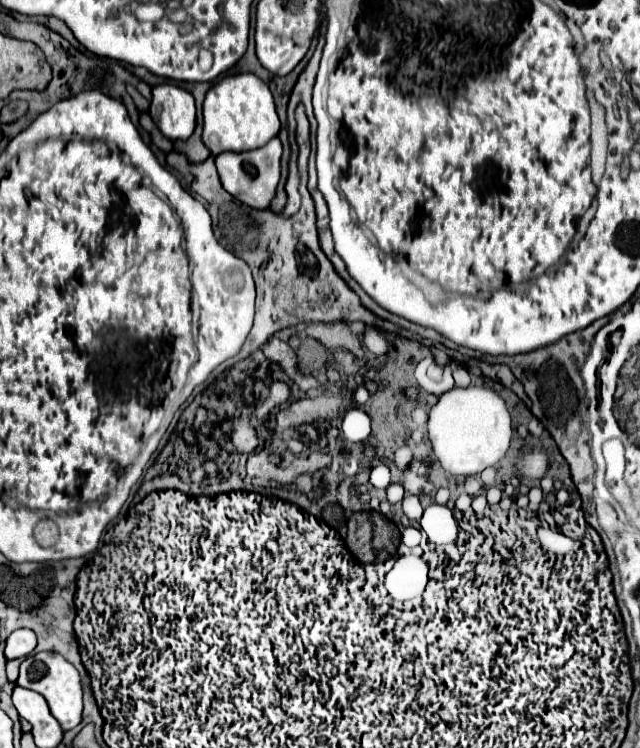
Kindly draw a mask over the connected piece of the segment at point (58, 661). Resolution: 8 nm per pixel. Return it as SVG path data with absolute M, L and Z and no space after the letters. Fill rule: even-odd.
M53 651L27 655L21 663L21 673L19 673L17 685L41 693L47 699L49 709L51 709L53 717L59 721L59 725L63 727L63 731L69 731L81 723L81 711L83 711L81 677L79 677L77 669L63 655L53 653Z

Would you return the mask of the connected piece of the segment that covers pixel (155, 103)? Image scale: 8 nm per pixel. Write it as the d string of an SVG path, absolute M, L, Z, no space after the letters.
M161 83L153 87L149 115L167 139L189 139L195 129L195 99L173 83Z

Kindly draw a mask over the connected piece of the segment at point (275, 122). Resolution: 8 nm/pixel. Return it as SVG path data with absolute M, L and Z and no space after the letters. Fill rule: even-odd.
M253 73L227 75L217 81L203 103L203 143L211 155L223 151L251 151L263 147L271 137L279 133L279 117L269 87Z

